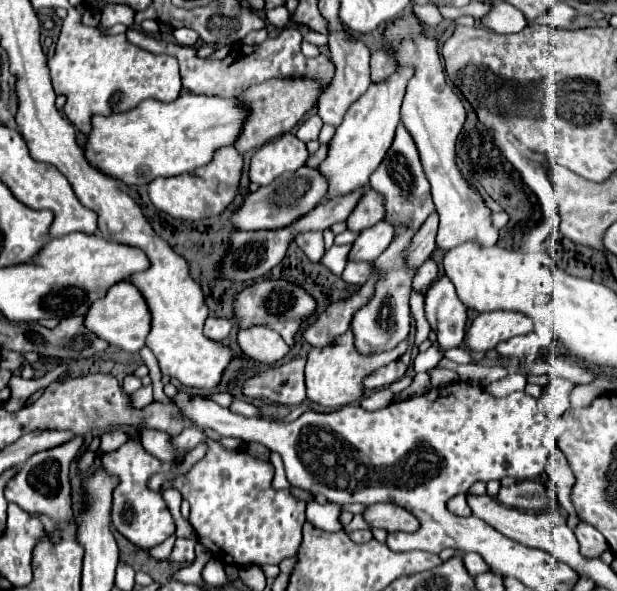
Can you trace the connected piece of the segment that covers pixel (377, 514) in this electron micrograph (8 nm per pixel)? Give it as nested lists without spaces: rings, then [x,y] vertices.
[[[372,504],[364,510],[364,520],[370,528],[382,528],[386,532],[414,532],[418,528],[418,520],[404,508],[396,504]]]

